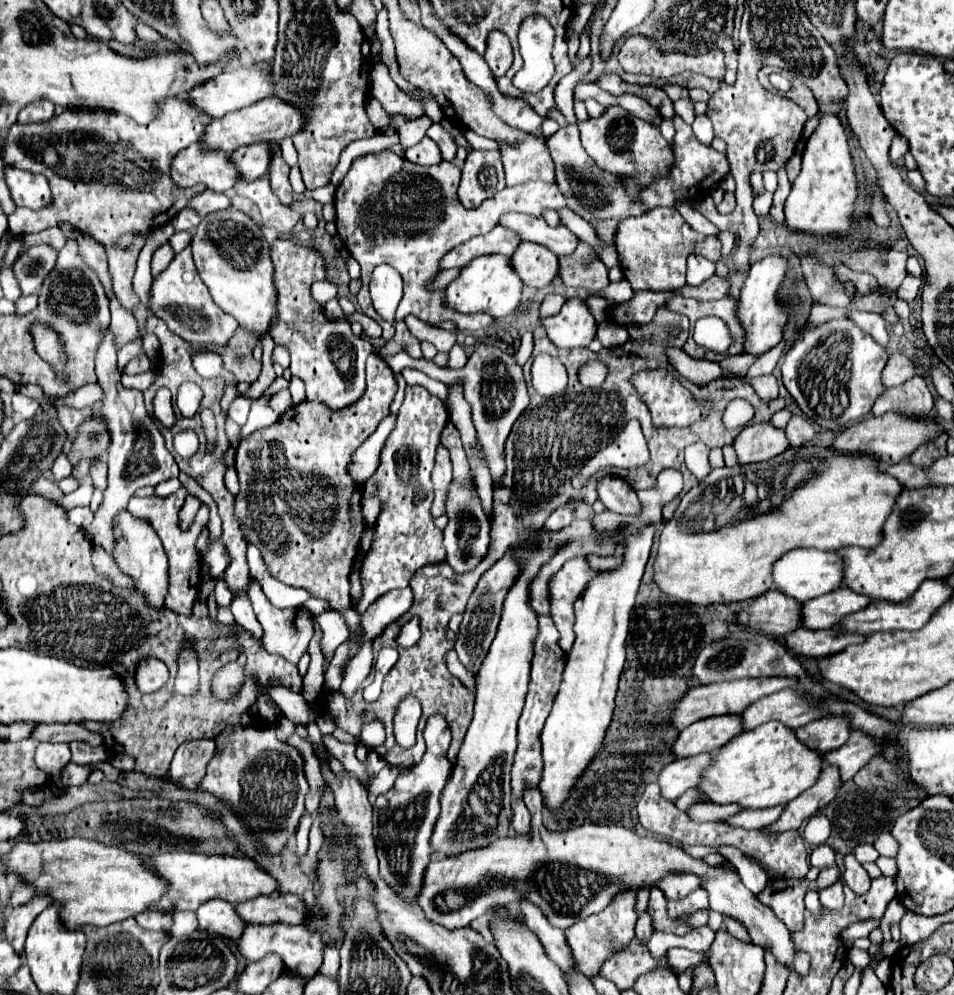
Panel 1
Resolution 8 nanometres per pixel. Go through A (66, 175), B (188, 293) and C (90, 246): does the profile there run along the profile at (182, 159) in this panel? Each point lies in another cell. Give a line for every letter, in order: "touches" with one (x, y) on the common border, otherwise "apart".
A: touches (171, 163)
B: apart
C: apart

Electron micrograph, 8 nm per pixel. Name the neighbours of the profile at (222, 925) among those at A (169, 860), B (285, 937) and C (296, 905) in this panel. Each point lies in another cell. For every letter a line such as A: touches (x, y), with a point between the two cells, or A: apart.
A: touches (215, 898)
B: touches (241, 933)
C: touches (237, 915)

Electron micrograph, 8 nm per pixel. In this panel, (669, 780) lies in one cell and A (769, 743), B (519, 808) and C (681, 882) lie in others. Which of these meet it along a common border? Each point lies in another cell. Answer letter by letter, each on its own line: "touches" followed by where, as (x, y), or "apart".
A: touches (705, 768)
B: apart
C: apart

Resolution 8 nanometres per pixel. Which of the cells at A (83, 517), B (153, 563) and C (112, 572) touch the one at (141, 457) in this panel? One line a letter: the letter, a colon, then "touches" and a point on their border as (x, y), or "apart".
A: touches (91, 522)
B: touches (112, 529)
C: touches (103, 548)

